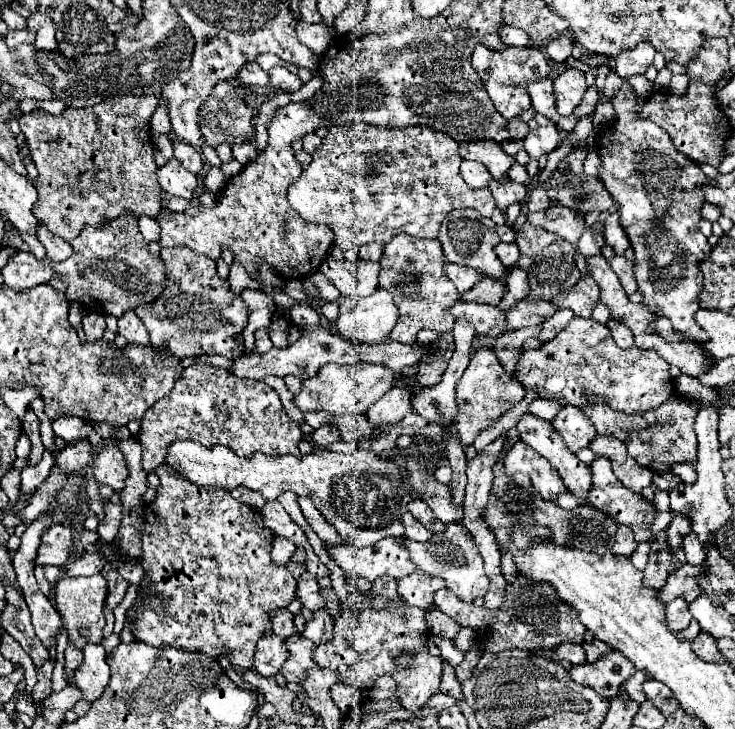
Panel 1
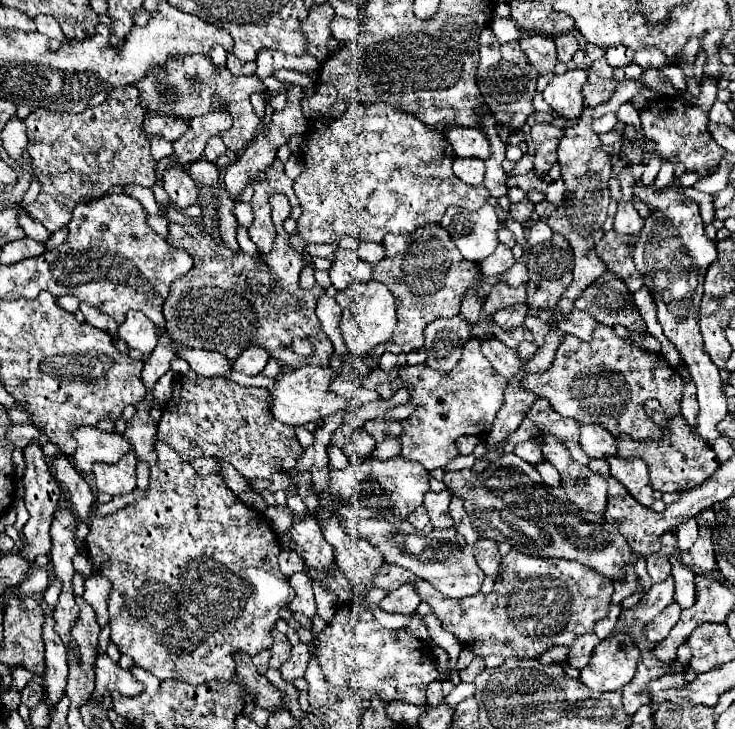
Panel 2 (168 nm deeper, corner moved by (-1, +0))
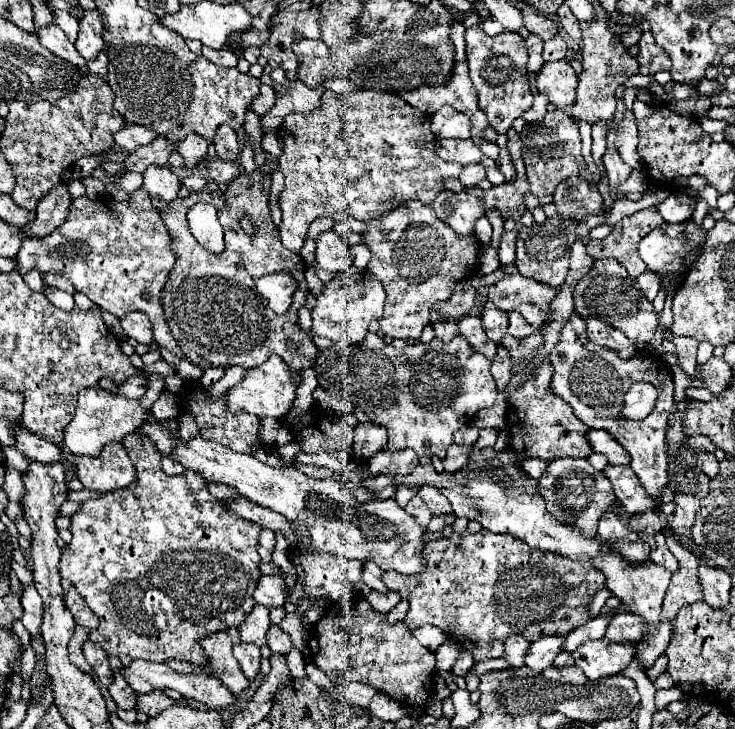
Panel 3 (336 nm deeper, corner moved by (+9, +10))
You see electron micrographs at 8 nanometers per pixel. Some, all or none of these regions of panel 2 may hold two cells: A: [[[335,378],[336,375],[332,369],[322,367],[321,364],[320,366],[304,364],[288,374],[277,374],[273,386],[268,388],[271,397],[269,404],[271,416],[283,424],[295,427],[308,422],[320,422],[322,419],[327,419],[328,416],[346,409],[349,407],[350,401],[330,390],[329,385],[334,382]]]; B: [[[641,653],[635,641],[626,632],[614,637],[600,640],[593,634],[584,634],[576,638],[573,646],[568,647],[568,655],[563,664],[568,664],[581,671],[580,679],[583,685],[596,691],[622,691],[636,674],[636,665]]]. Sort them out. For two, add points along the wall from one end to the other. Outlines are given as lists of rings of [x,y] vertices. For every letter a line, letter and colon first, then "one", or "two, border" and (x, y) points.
A: one
B: two, border (601, 640), (590, 653), (590, 660), (580, 670)

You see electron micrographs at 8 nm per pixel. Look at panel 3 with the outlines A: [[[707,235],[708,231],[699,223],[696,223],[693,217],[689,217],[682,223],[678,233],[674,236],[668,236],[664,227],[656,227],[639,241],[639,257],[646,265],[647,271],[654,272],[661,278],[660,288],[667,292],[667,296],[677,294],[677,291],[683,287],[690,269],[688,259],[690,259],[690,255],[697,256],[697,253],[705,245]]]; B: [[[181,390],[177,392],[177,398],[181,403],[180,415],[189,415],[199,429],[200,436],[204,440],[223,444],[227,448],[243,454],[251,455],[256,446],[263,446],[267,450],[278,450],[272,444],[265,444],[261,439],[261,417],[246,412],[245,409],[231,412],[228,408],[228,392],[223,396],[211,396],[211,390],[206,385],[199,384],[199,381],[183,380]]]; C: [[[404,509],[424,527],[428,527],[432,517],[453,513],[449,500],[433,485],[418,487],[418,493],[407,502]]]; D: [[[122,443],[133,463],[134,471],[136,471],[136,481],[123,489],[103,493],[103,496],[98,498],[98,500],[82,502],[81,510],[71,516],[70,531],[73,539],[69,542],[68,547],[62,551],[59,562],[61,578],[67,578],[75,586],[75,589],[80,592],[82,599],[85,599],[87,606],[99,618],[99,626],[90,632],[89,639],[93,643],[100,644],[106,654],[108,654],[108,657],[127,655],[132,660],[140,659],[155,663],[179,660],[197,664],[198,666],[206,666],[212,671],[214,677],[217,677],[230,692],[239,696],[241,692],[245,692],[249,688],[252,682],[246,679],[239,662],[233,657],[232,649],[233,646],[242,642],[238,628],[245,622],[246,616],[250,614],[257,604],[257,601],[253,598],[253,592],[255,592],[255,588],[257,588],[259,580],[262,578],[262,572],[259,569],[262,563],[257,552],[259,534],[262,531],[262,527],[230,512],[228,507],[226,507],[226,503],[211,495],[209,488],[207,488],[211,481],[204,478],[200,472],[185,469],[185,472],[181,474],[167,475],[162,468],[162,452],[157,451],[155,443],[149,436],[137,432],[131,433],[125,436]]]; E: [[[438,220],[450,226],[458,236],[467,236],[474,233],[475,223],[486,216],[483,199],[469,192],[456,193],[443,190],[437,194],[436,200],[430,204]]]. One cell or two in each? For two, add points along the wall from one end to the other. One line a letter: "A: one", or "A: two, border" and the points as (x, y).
A: one
B: one
C: two, border (418, 493), (418, 496), (432, 516)
D: two, border (237, 628), (228, 627), (200, 640), (201, 648), (209, 657), (205, 665)
E: one

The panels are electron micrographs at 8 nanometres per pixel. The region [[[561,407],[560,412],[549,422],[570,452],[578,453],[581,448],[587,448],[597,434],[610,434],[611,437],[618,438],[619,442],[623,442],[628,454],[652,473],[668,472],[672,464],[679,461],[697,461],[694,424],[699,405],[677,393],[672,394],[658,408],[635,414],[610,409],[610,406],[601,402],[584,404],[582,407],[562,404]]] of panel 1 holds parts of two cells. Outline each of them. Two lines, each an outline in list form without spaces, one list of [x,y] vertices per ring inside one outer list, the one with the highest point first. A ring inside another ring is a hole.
[[[674,393],[658,408],[642,413],[625,414],[620,410],[610,409],[610,406],[596,402],[584,404],[581,407],[585,416],[592,421],[597,434],[610,434],[626,445],[628,454],[654,472],[668,472],[672,464],[697,461],[697,437],[694,424],[698,415],[697,403],[687,400],[682,395]]]
[[[563,405],[550,425],[566,444],[570,452],[578,453],[581,448],[587,448],[594,441],[597,432],[592,421],[584,415],[581,407]]]

